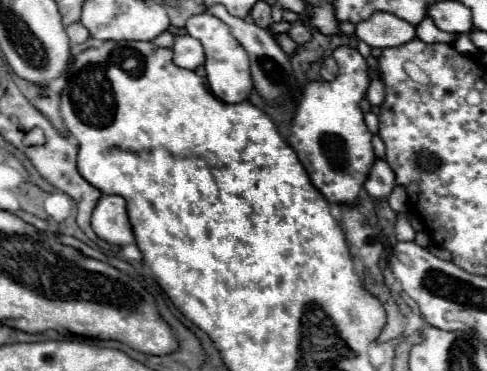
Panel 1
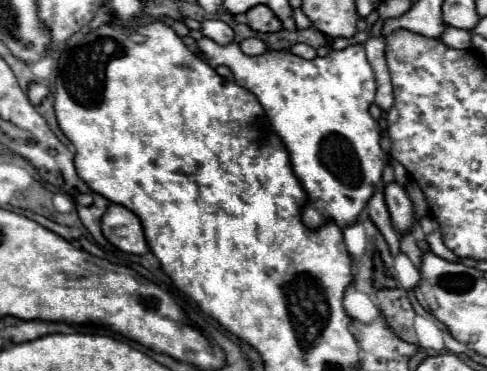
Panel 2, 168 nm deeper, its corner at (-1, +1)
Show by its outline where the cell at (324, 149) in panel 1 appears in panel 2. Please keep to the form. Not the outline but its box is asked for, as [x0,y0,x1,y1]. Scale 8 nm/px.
[196,37,388,229]

